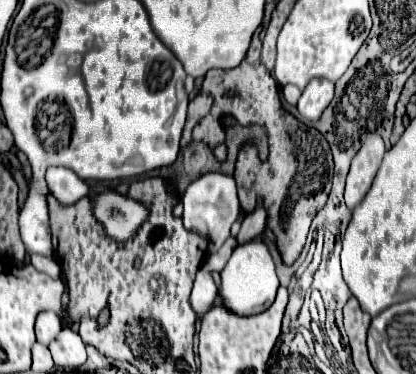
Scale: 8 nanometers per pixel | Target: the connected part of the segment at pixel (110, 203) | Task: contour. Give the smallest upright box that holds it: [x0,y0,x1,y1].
[95,192,147,242]

